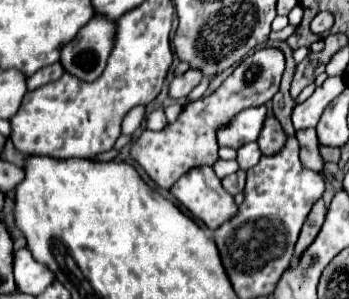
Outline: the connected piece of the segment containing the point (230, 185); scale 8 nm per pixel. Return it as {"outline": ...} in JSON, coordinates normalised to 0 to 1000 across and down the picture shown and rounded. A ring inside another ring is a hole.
{"outline":[[[682,569],[648,595],[636,595],[636,622],[648,642],[659,642],[665,656],[676,656],[682,642],[699,635],[699,602],[705,602],[705,575],[699,569]]]}

